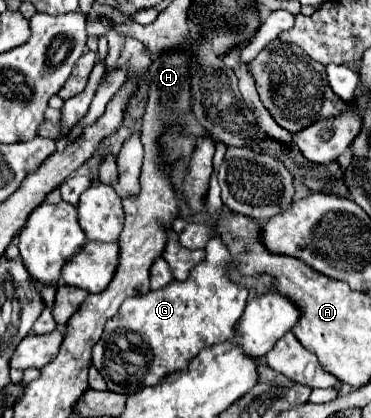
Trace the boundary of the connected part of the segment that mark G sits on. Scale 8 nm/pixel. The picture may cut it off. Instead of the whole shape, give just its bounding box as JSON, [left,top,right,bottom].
[92,236,248,394]

